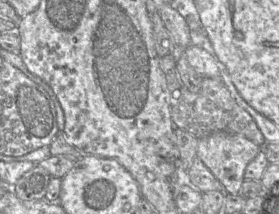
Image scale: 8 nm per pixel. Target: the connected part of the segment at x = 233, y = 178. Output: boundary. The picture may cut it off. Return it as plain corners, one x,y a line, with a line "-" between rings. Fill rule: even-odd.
214,132
199,139
197,157
219,180
226,194
238,195
247,165
260,146
238,134

